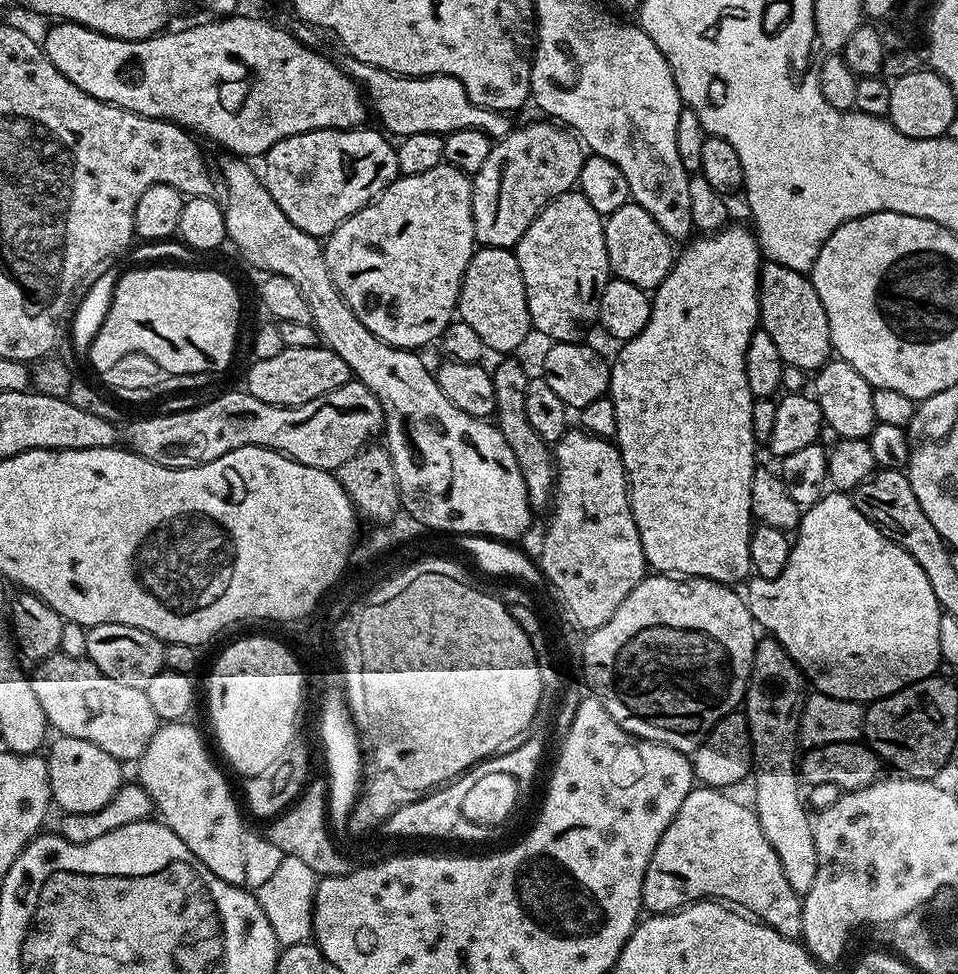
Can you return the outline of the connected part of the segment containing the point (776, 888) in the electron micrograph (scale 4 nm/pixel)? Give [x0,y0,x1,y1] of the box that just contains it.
[641,786,804,940]

